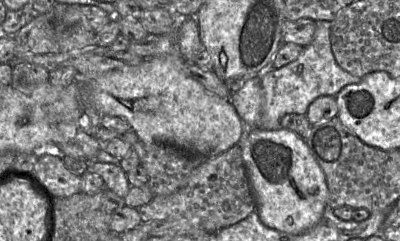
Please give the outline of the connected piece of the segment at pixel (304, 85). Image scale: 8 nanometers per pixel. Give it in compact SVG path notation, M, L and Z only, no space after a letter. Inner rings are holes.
M316 21L316 30L312 42L305 46L296 60L281 68L264 72L261 77L263 90L263 108L260 129L277 129L280 119L291 113L306 114L309 105L320 96L336 96L346 85L358 83L361 77L354 76L342 69L331 49L332 21Z

